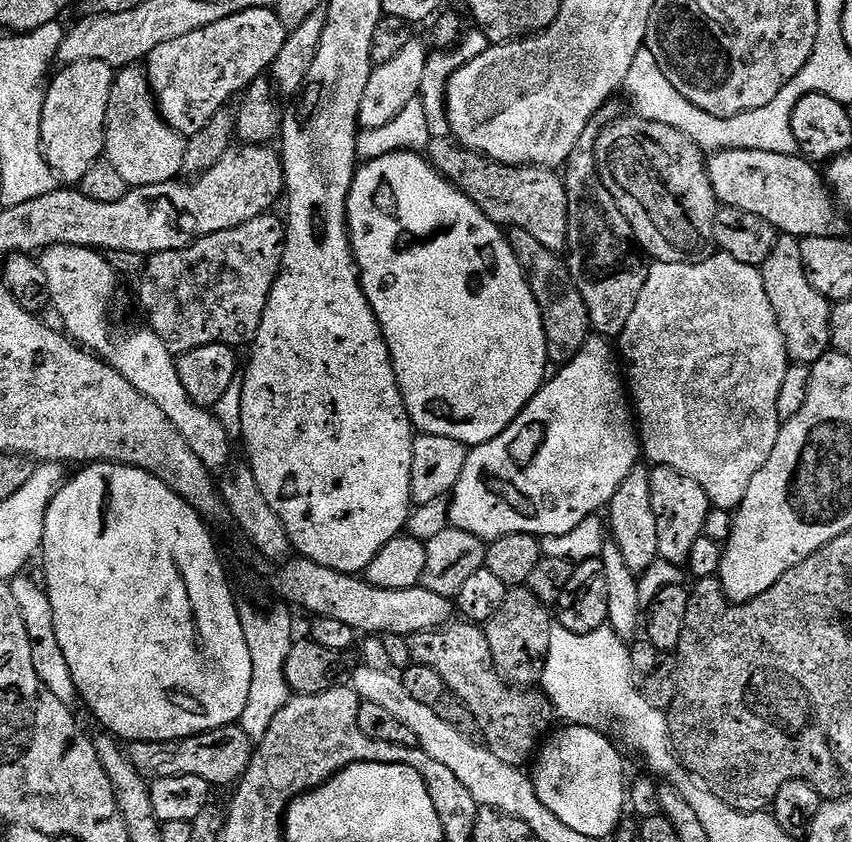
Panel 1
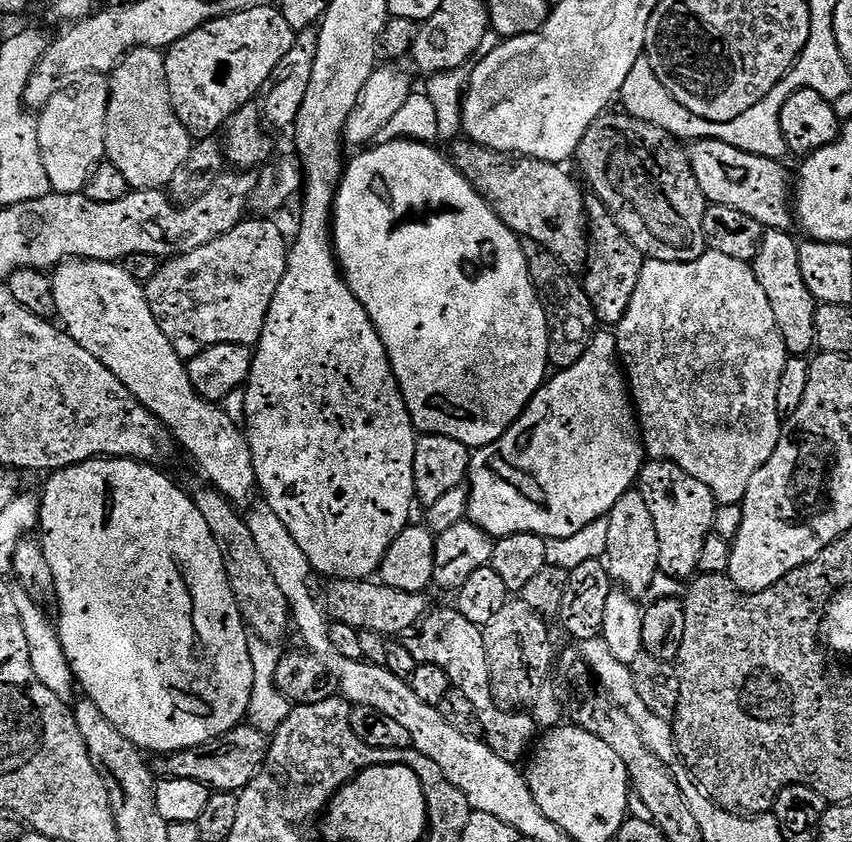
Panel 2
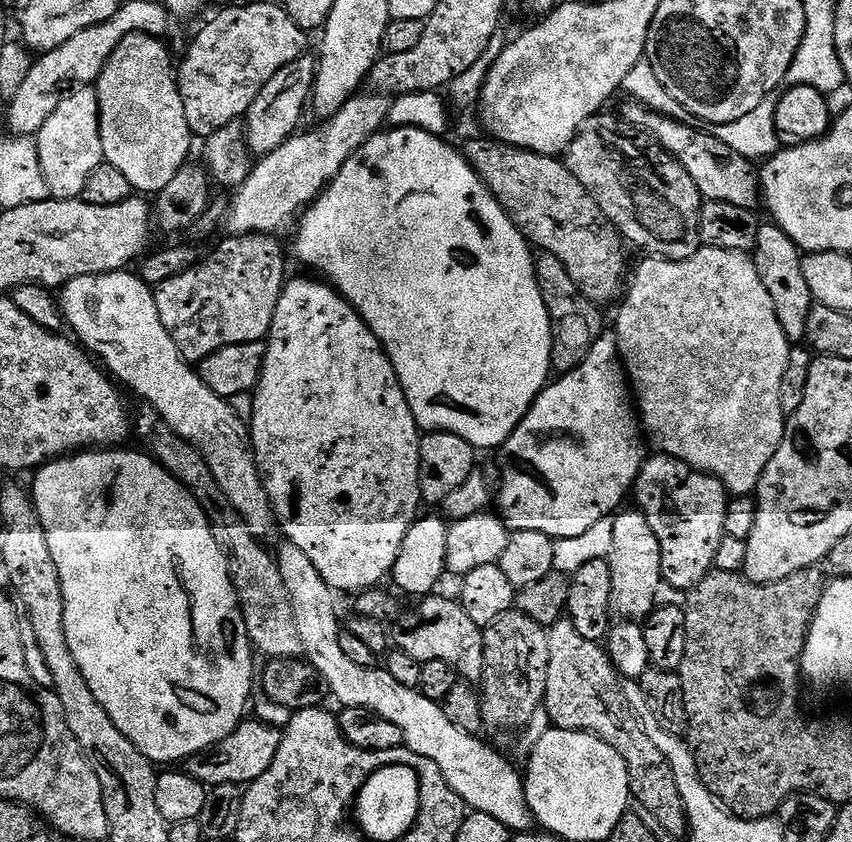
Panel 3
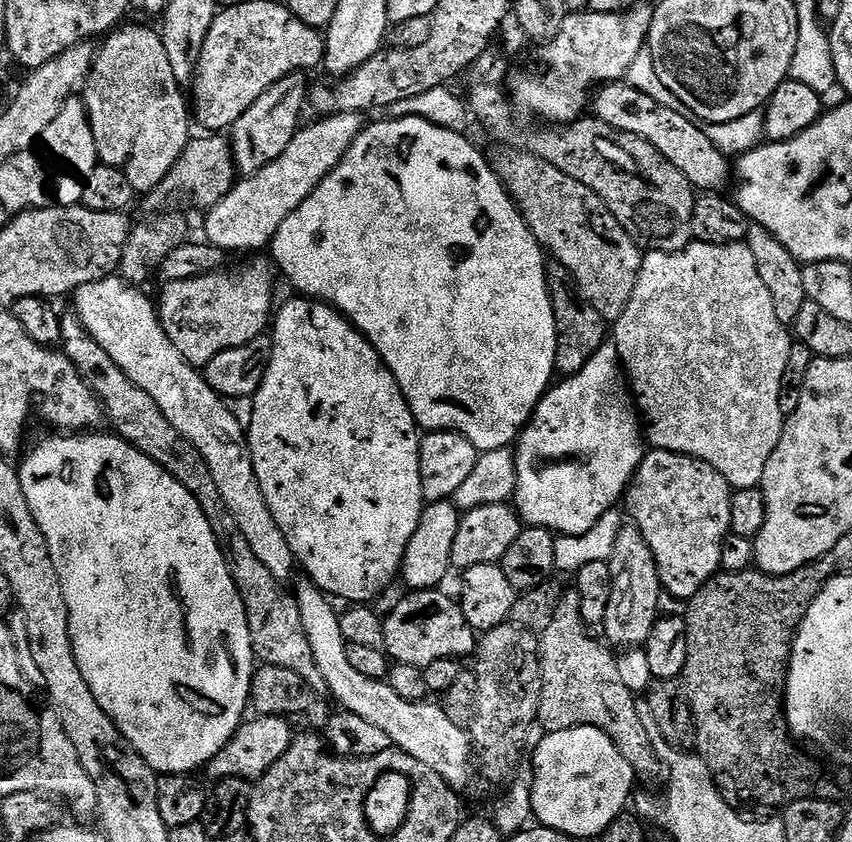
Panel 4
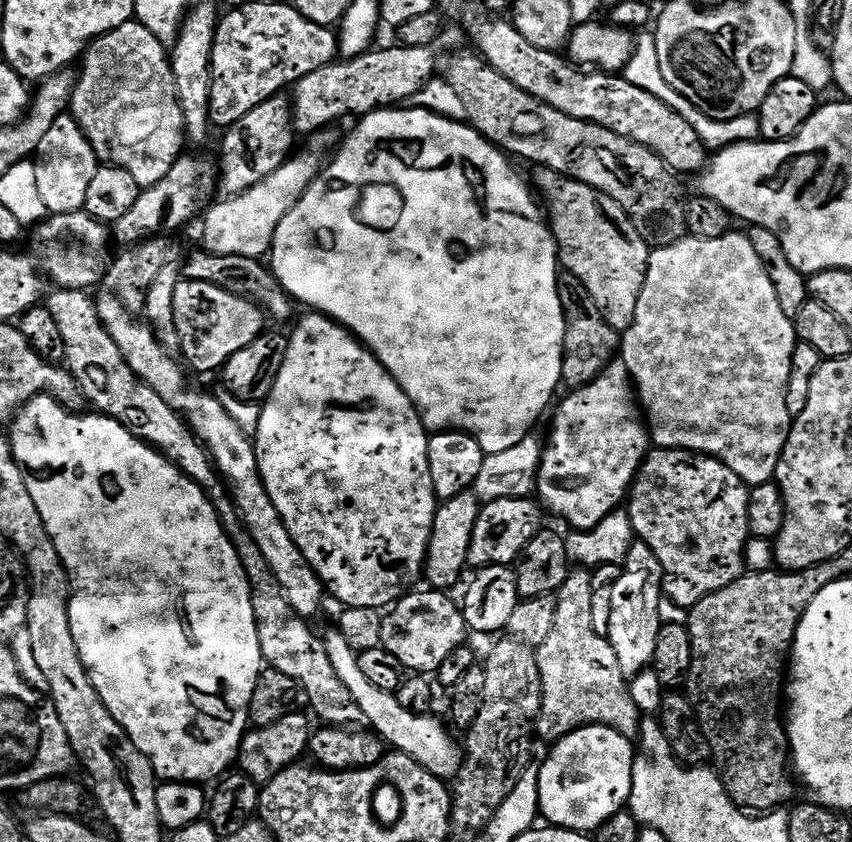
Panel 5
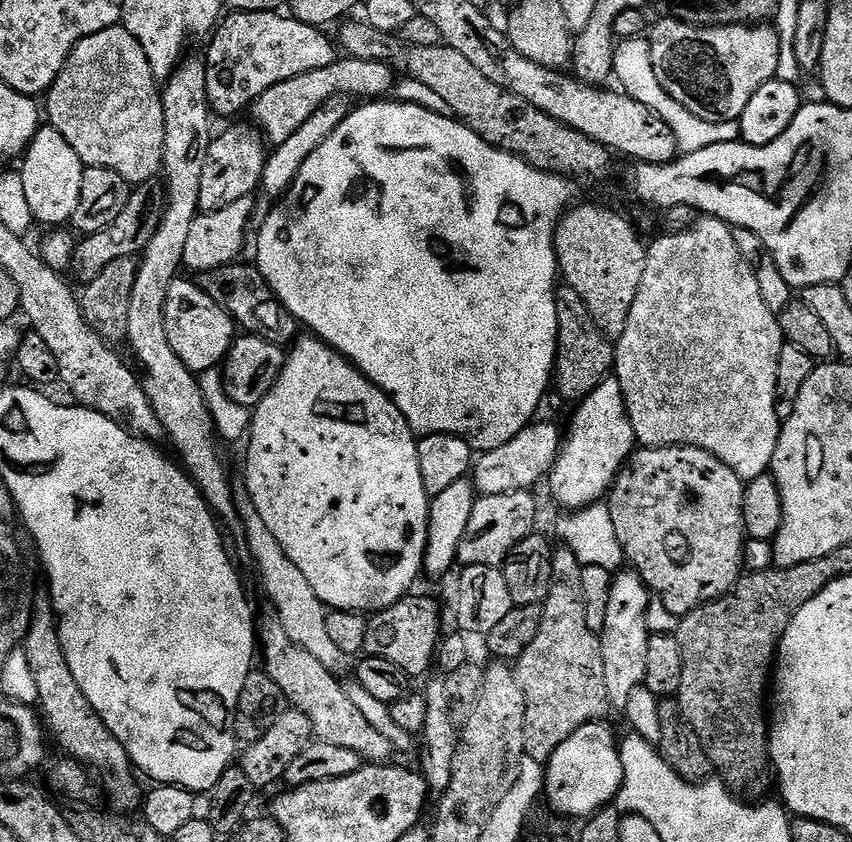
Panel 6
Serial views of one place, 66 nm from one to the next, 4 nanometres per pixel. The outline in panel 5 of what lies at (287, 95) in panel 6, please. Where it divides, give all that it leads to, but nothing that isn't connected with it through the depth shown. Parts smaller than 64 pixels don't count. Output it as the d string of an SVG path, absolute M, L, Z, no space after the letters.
M377 47L375 50L369 50L362 53L361 56L354 56L351 58L340 58L331 64L322 66L318 70L314 70L314 74L306 74L301 80L294 85L290 92L290 109L292 113L292 123L294 125L295 131L300 132L316 132L319 128L324 127L326 124L332 124L335 120L340 120L343 116L353 116L353 118L359 118L361 116L367 116L369 112L377 112L380 108L395 108L397 106L403 105L405 102L411 101L414 94L418 94L420 91L428 85L429 80L433 79L438 72L438 64L436 68L436 48L408 48L408 47L397 47L397 52L391 52L388 48Z

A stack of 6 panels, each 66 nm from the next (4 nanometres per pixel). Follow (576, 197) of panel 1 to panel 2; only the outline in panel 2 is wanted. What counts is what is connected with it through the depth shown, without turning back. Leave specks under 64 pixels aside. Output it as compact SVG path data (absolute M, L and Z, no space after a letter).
M585 195L584 209L588 215L588 263L582 269L582 283L596 311L597 321L604 326L615 326L622 322L630 298L634 298L646 257L631 238L621 233L618 222L599 196Z

